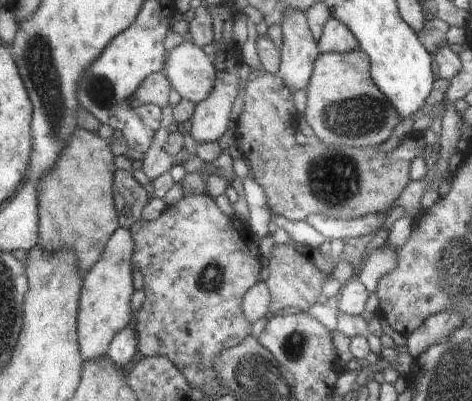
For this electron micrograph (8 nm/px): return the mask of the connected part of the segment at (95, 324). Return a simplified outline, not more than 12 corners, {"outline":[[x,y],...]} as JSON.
{"outline":[[111,235],[87,271],[78,338],[85,361],[132,323],[134,243]]}

